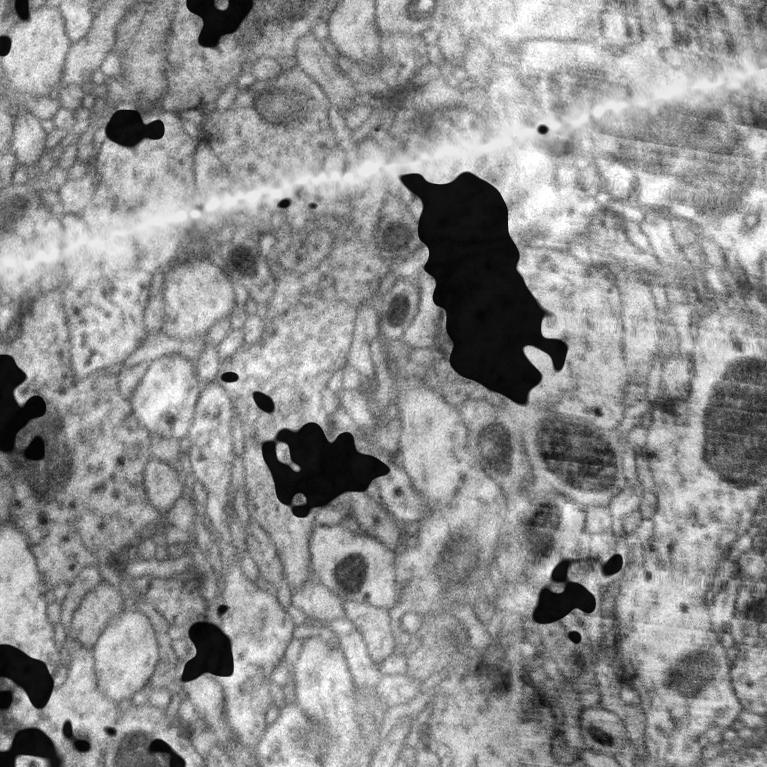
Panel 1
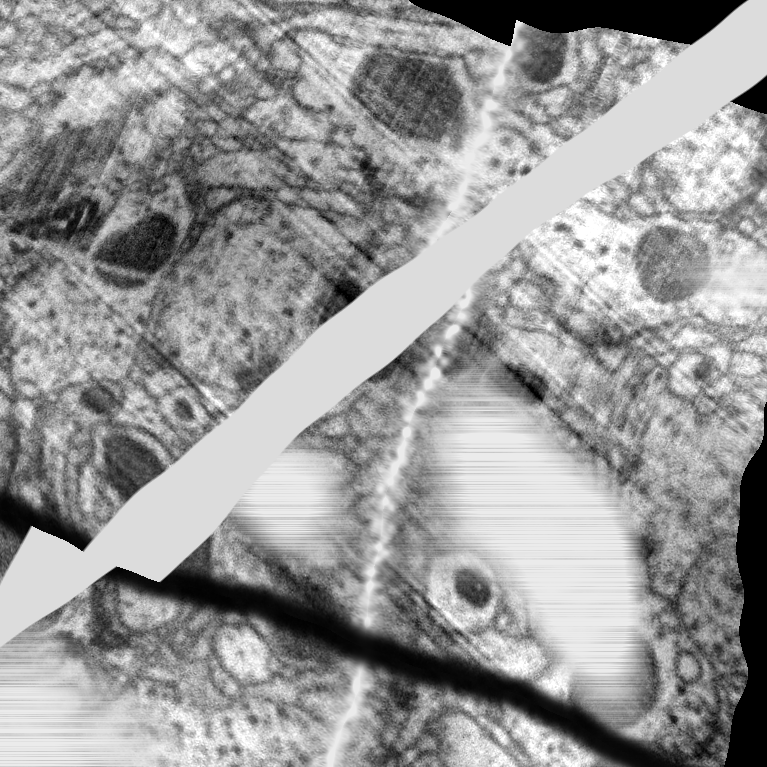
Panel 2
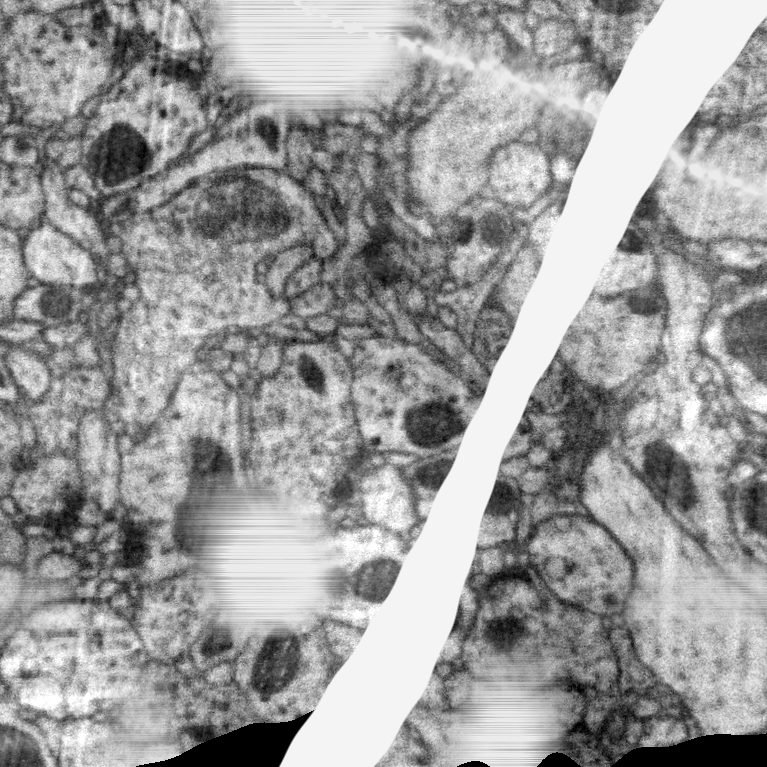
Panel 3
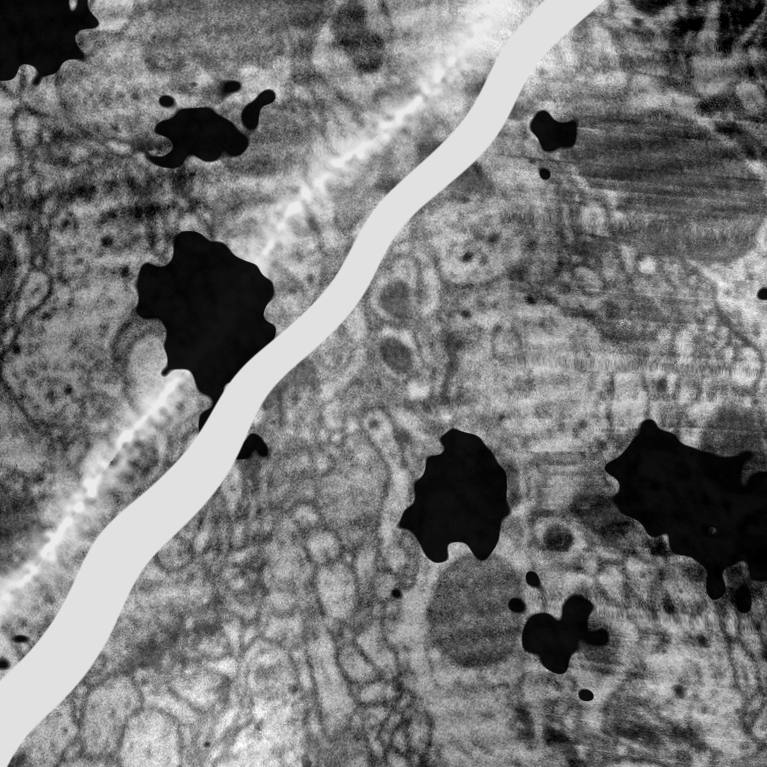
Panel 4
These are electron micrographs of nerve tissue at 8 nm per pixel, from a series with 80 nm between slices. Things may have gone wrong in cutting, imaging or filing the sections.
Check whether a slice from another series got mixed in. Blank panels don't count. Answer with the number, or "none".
3

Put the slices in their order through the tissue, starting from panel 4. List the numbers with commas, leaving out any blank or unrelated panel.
4, 1, 2

